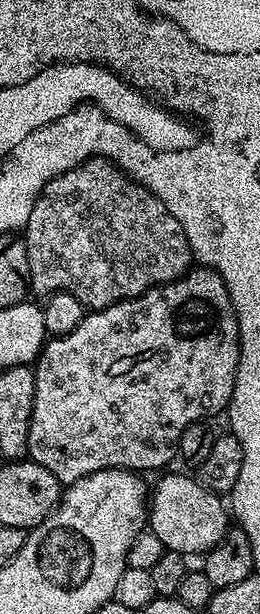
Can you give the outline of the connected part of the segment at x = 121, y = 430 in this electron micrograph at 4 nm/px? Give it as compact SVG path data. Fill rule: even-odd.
M190 268L190 270L188 270L188 272L186 272L186 273L185 273L185 274L184 274L184 276L183 276L183 277L181 277L181 278L176 278L176 279L175 279L175 280L174 280L174 281L173 281L173 282L168 282L168 283L167 283L167 284L163 284L163 285L162 285L162 286L152 286L152 288L150 288L150 289L149 289L149 291L148 291L148 292L147 292L147 293L145 293L145 294L140 294L140 295L139 295L139 297L137 297L137 298L128 298L128 299L127 299L127 300L123 300L123 301L122 301L122 302L116 302L116 303L115 303L115 304L111 304L111 305L110 305L110 306L108 306L108 307L107 307L107 308L103 308L103 309L102 309L102 310L95 310L95 311L92 311L92 312L89 312L89 313L86 313L86 315L85 315L85 318L84 318L84 319L83 319L83 320L82 320L82 322L81 322L81 323L80 323L80 324L79 324L79 328L75 328L75 332L67 332L67 336L59 336L59 337L58 337L58 338L55 338L55 337L50 337L50 338L49 338L49 339L48 339L48 341L46 341L46 343L45 343L45 345L44 345L44 346L43 346L43 347L42 347L42 349L41 349L41 353L40 353L40 354L39 354L39 355L38 355L38 357L37 357L37 359L36 359L36 361L35 361L35 396L34 396L34 397L33 397L33 411L32 411L32 412L31 412L31 428L30 428L30 429L29 429L29 453L28 453L28 457L29 457L29 458L30 458L30 459L32 459L32 461L34 461L34 462L37 462L37 463L38 463L38 464L40 464L40 465L41 465L41 466L42 466L42 467L43 467L43 468L47 468L47 472L51 472L51 473L52 473L52 474L53 474L53 475L55 475L55 477L56 477L56 478L58 478L58 479L59 479L59 481L61 481L61 483L62 483L62 484L72 484L72 483L74 483L74 482L77 482L77 481L78 481L78 480L79 480L79 479L80 479L80 478L86 478L86 477L87 477L87 476L91 476L91 475L92 475L92 474L94 474L94 473L95 473L95 472L99 472L99 471L100 471L100 470L131 470L131 471L134 471L134 472L146 472L146 471L145 471L145 470L157 470L157 469L158 469L158 470L157 470L157 471L160 471L160 470L161 470L161 469L162 469L162 468L165 468L165 467L161 467L161 468L160 468L160 466L165 466L165 465L167 465L167 464L168 464L168 462L169 462L169 461L171 461L171 460L172 460L172 458L174 458L174 459L176 459L176 458L177 458L177 457L178 457L178 442L179 442L179 440L180 440L180 437L181 437L181 436L183 436L183 432L184 432L184 430L185 430L185 429L187 429L187 427L188 427L188 426L189 426L189 425L193 425L193 424L195 424L195 423L196 423L196 422L205 422L205 421L206 421L206 420L209 420L209 419L211 419L211 418L209 418L209 417L211 417L211 416L212 416L212 414L217 414L217 413L219 413L219 412L220 412L220 410L221 410L221 413L222 413L222 411L224 411L224 410L225 410L225 409L226 409L226 407L228 407L228 405L229 405L229 401L230 401L230 400L231 400L231 396L232 396L232 395L233 395L233 389L234 389L234 388L235 388L235 384L236 384L236 383L237 383L237 369L238 369L238 368L239 368L239 360L240 360L240 359L241 359L241 333L240 333L240 332L239 332L239 324L238 324L238 323L237 323L237 313L236 313L236 312L235 312L235 308L234 308L234 307L233 307L233 301L232 301L232 300L231 300L231 296L230 296L230 295L229 295L229 289L228 289L228 288L227 288L227 284L226 284L226 283L225 283L225 282L224 282L224 281L223 281L223 279L222 279L222 278L220 278L220 276L218 276L218 274L217 274L217 272L216 272L216 270L211 270L211 269L208 269L208 268Z

